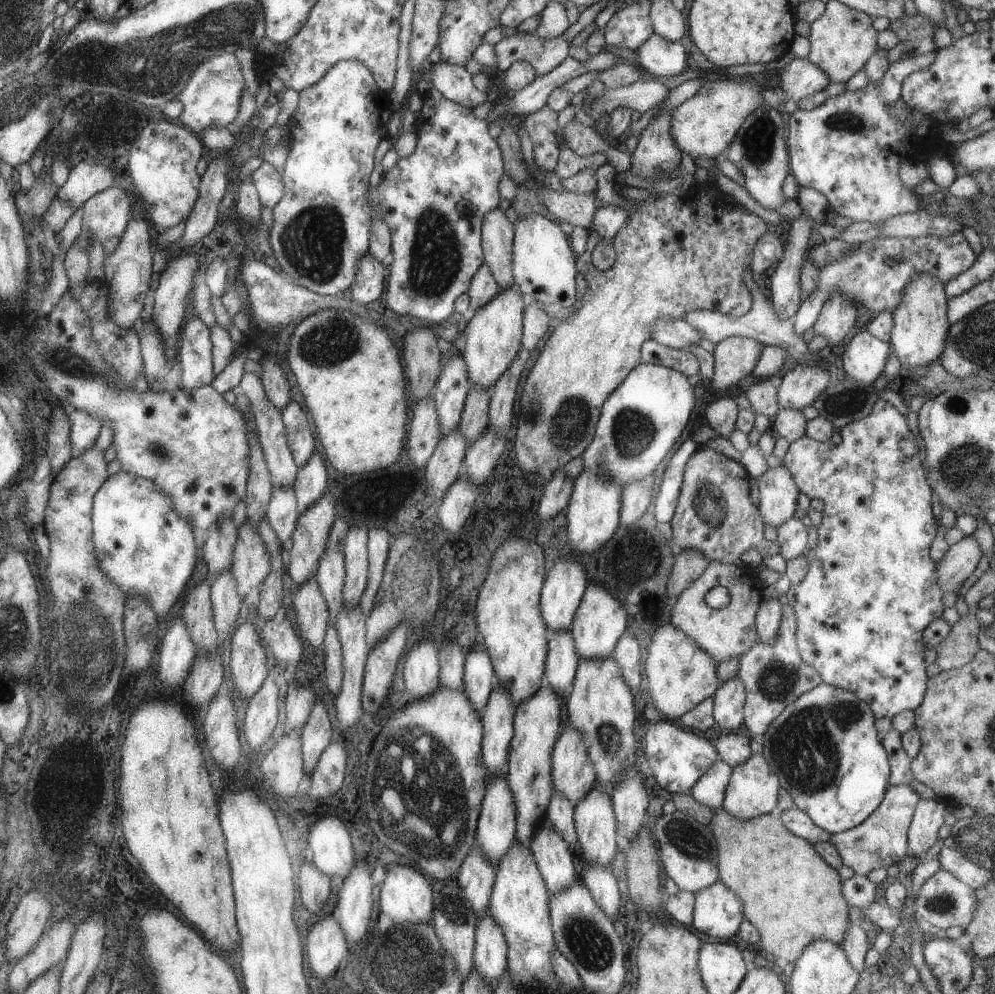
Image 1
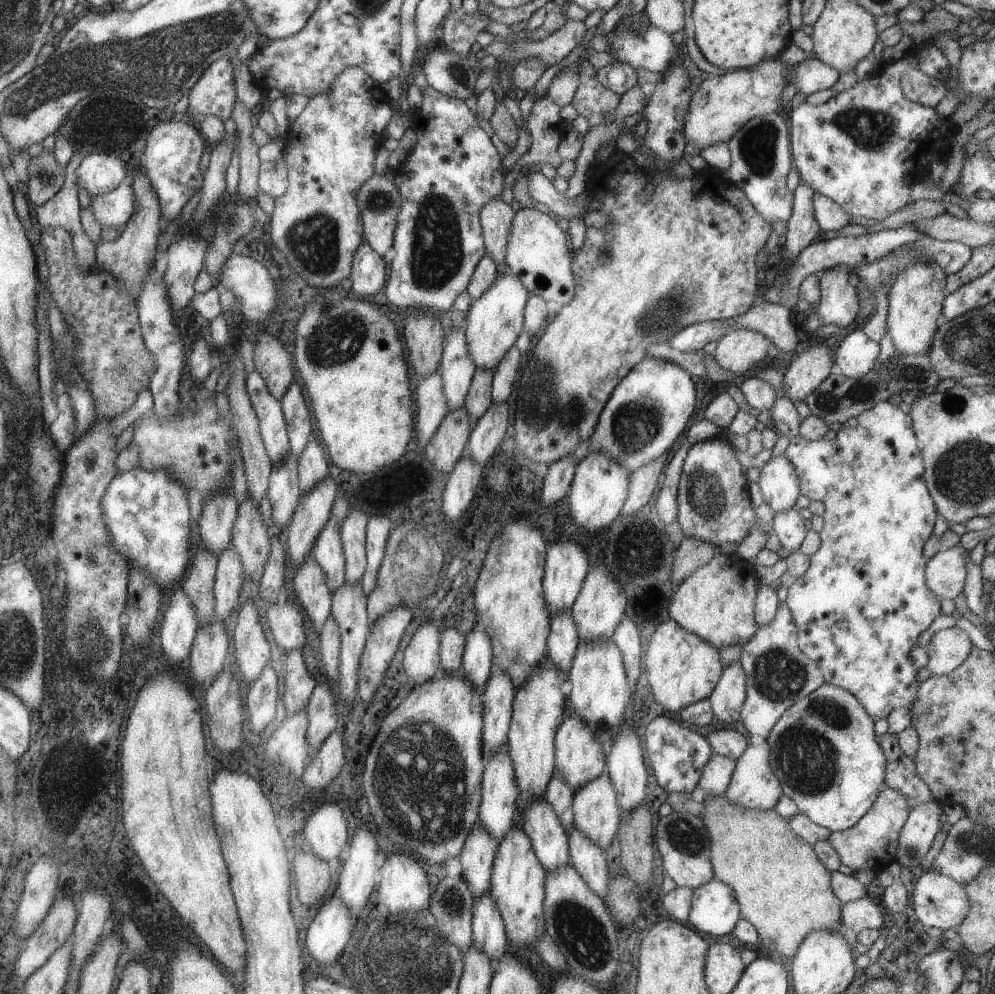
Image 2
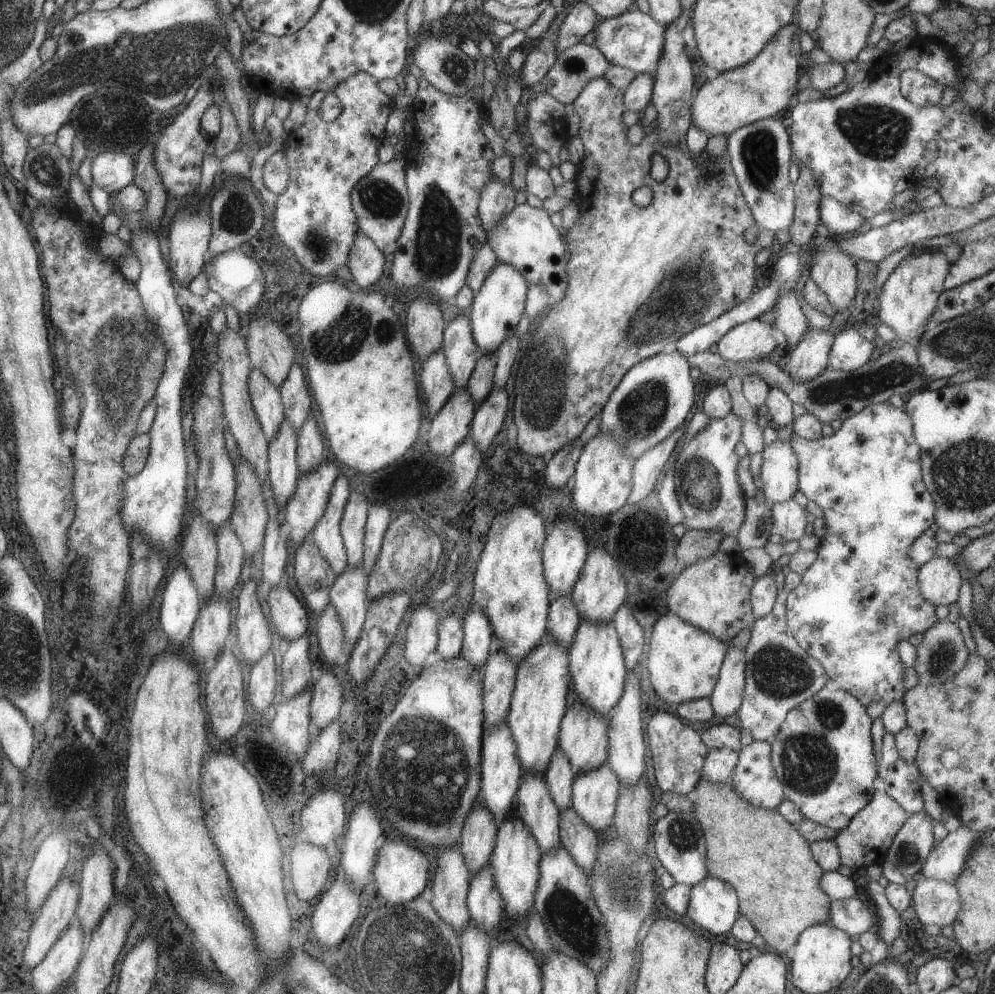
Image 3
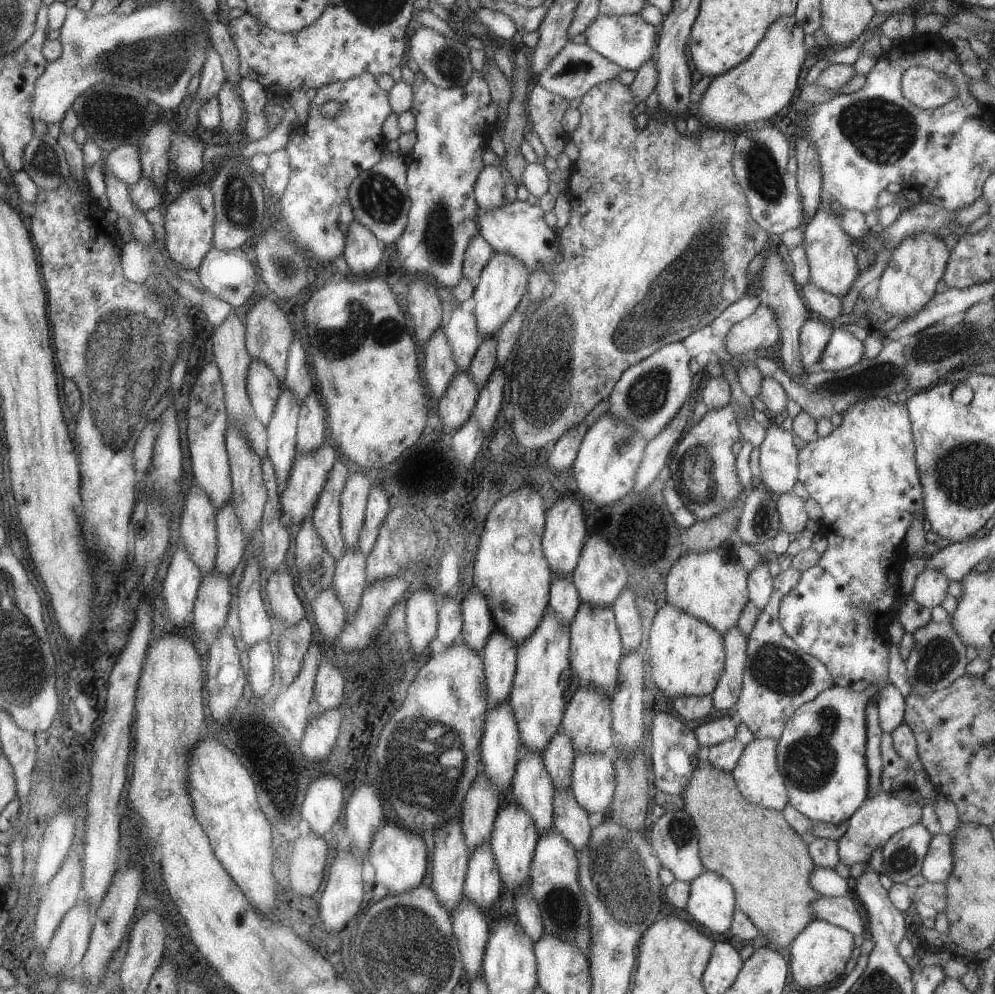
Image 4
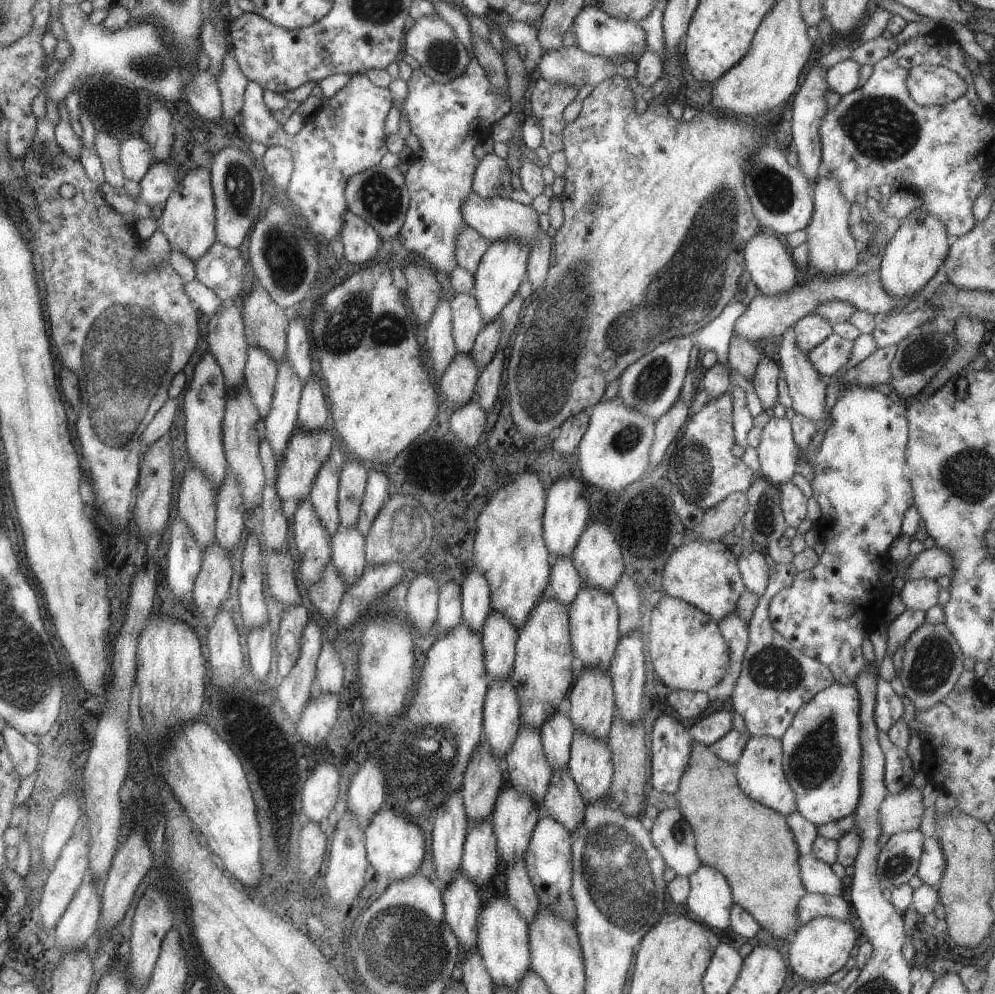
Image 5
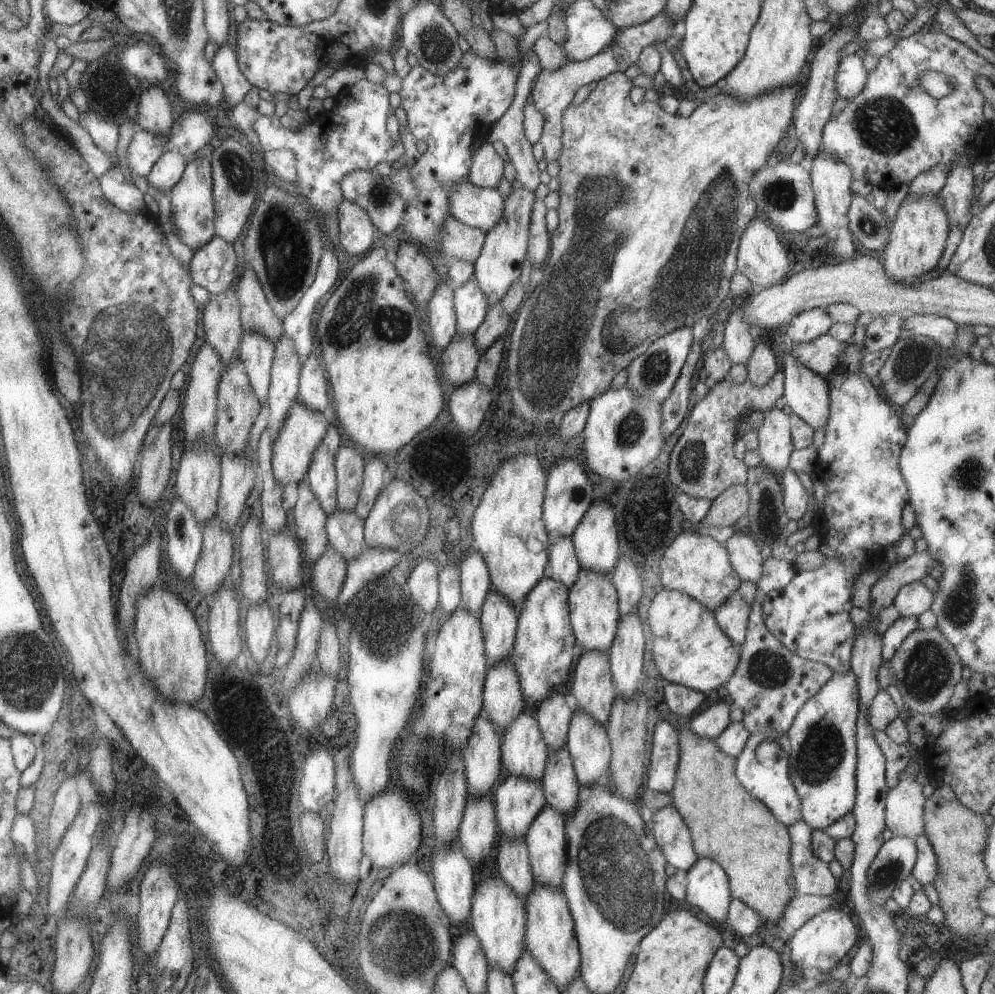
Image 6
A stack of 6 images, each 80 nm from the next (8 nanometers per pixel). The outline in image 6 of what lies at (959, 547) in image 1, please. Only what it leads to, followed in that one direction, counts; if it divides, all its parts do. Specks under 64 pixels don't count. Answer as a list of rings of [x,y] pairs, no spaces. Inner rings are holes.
[[[919,581],[905,583],[894,594],[892,604],[899,618],[918,617],[930,607],[933,593]]]

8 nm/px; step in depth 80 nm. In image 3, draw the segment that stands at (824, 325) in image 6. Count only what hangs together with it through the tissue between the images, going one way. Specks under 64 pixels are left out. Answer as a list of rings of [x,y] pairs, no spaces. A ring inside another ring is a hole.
[[[809,327],[789,355],[788,374],[794,381],[808,381],[828,366],[833,330]]]

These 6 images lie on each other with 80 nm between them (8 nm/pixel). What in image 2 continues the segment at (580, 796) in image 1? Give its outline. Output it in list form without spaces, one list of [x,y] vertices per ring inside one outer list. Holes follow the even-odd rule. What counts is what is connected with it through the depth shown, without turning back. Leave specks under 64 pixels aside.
[[[571,714],[564,718],[557,727],[554,736],[554,767],[561,771],[568,785],[575,790],[589,779],[597,778],[598,774],[606,772],[606,755],[602,746],[588,727],[588,724],[577,715]]]

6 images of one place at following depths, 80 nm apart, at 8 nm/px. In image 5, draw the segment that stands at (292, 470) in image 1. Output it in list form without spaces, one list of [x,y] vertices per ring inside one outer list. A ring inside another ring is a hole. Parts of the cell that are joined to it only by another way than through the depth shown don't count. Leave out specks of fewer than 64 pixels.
[[[248,344],[242,374],[261,420],[269,410],[275,373],[276,362],[271,360],[271,356],[262,348]]]

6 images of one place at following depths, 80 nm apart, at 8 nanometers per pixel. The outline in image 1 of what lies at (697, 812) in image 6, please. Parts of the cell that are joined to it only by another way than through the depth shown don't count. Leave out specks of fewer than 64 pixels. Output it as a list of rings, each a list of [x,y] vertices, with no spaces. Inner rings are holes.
[[[719,807],[712,810],[711,832],[717,844],[718,880],[741,900],[743,916],[758,930],[763,954],[777,962],[795,962],[805,946],[813,940],[829,940],[841,947],[844,934],[850,927],[849,906],[841,894],[841,879],[802,838],[791,834],[776,812],[764,814],[745,822],[735,820]]]

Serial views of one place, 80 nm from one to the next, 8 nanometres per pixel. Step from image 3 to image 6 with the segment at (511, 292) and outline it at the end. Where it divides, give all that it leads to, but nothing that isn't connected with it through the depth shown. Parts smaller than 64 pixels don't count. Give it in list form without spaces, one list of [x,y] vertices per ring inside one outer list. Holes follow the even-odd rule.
[[[515,179],[511,184],[511,192],[502,196],[501,216],[484,234],[484,243],[479,256],[472,262],[473,277],[486,296],[487,307],[499,301],[509,285],[518,278],[523,261],[526,260],[526,246],[530,212],[535,199],[533,191],[527,190]]]

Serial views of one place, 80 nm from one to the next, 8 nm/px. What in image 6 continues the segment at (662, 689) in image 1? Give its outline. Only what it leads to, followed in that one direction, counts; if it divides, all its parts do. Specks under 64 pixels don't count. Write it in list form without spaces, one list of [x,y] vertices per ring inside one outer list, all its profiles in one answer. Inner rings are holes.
[[[659,586],[653,588],[649,605],[650,607],[646,611],[647,616],[644,618],[650,626],[648,638],[651,645],[652,660],[661,678],[667,680],[667,682],[682,684],[704,694],[708,694],[710,690],[717,688],[717,686],[724,686],[736,669],[740,649],[715,622],[714,612],[684,592]]]

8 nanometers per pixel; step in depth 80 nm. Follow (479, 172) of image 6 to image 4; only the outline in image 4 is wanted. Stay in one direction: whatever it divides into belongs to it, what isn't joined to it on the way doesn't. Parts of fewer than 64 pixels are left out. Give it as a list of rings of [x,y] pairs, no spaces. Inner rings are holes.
[[[504,163],[498,166],[485,165],[473,185],[476,205],[483,210],[505,206],[516,199],[516,185]]]

